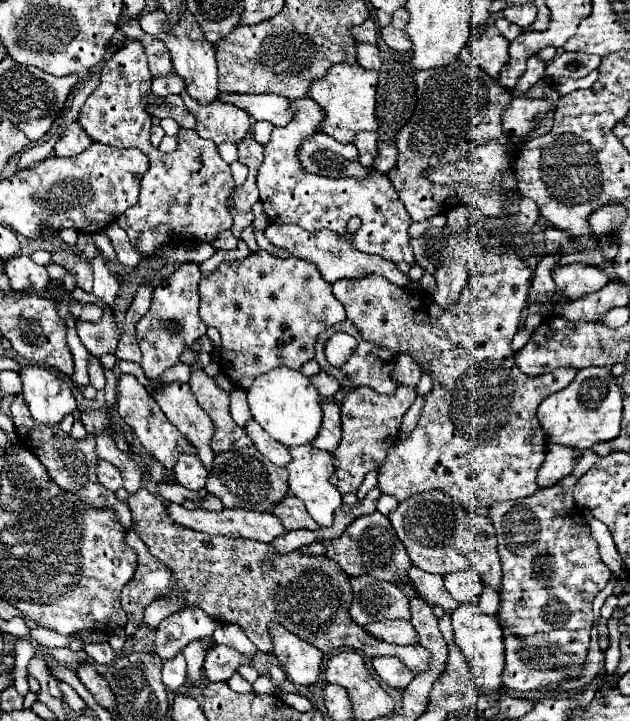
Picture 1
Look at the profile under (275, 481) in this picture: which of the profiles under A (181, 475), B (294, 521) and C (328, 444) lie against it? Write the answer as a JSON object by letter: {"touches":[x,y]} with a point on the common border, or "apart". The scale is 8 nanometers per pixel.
{"A":{"touches":[206,479]},"B":{"touches":[279,501]},"C":"apart"}

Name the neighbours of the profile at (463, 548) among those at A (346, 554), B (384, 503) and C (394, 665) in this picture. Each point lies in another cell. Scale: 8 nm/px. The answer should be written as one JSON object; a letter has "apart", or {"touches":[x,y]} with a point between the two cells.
{"A":{"touches":[399,540]},"B":{"touches":[393,509]},"C":"apart"}

